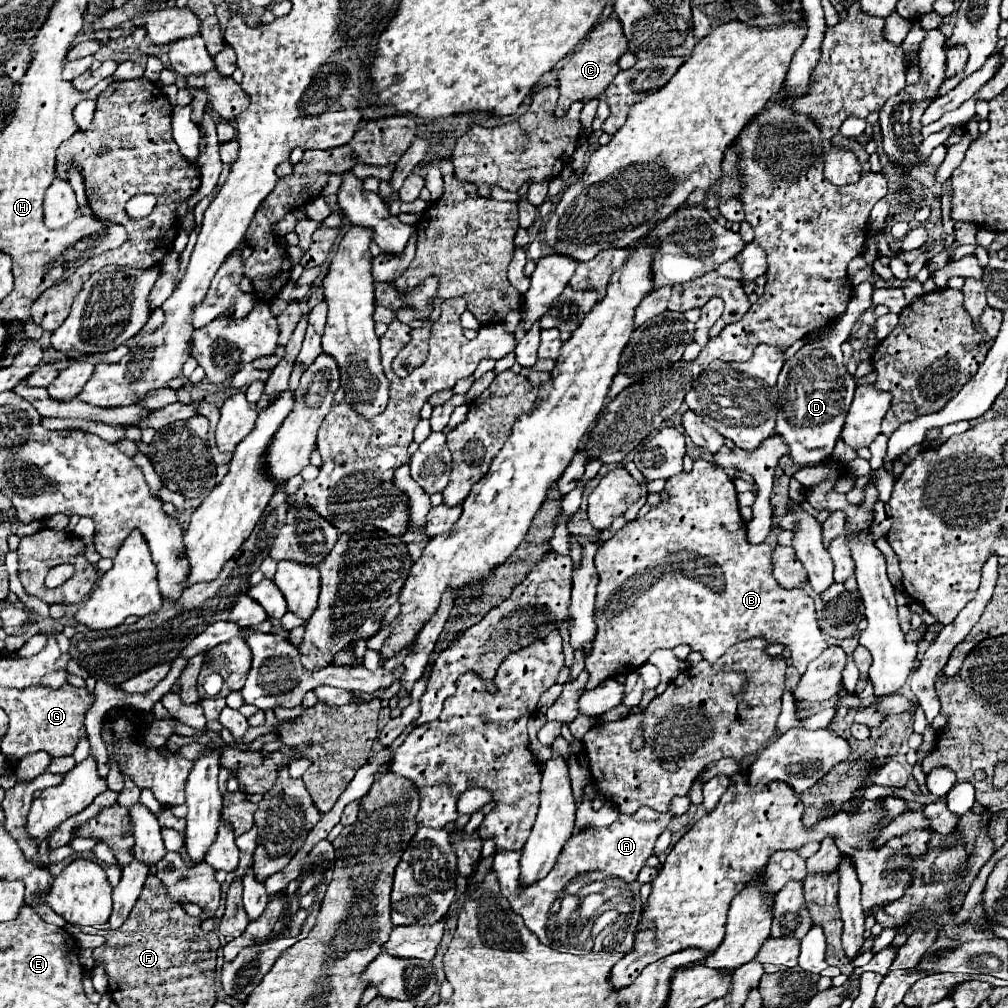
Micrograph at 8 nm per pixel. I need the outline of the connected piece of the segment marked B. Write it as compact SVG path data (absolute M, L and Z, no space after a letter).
M699 457L691 471L681 471L667 479L669 501L651 509L645 517L629 521L615 537L605 541L595 557L599 573L595 625L597 637L591 653L585 657L589 673L587 689L593 689L607 677L625 675L641 667L655 649L673 649L681 643L701 653L709 663L717 661L729 647L751 637L765 637L771 643L783 643L791 649L791 663L803 675L809 661L829 645L817 625L813 599L801 589L785 589L773 577L769 543L751 545L745 535L745 521L739 515L737 491L729 475Z

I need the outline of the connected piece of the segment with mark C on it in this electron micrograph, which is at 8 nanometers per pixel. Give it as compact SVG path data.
M605 19L599 23L591 35L581 43L577 51L571 53L569 61L559 71L559 109L565 111L573 101L589 101L603 95L607 85L613 81L615 73L619 73L619 57L627 51L627 39L617 19Z

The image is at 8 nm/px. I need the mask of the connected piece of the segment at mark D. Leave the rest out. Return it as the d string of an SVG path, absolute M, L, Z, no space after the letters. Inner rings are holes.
M869 280L859 283L853 291L847 311L833 321L829 337L817 343L803 345L793 357L789 357L779 373L779 397L777 397L777 433L789 445L789 457L797 467L817 465L831 457L835 441L843 429L845 415L853 401L855 381L847 373L843 363L841 343L847 341L859 315L871 307L873 283Z

